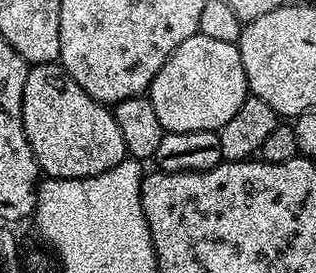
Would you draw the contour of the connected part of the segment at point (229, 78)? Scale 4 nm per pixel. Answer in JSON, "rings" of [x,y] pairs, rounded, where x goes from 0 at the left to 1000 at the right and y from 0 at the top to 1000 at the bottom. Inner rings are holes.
{"rings":[[[630,125],[589,139],[544,187],[475,326],[487,418],[522,484],[693,484],[788,344],[756,172]]]}

